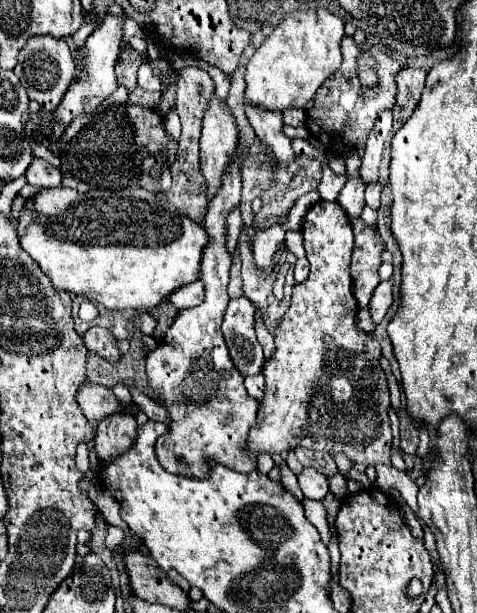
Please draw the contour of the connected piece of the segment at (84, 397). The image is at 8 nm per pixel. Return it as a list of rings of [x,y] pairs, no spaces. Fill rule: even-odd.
[[[86,382],[82,386],[80,396],[78,396],[78,404],[80,404],[82,412],[86,414],[86,418],[90,418],[96,424],[102,418],[118,414],[118,412],[124,412],[124,414],[138,414],[140,412],[140,408],[134,402],[130,402],[126,406],[126,404],[118,402],[116,394],[110,388],[102,388],[100,384],[92,384],[92,382]]]

